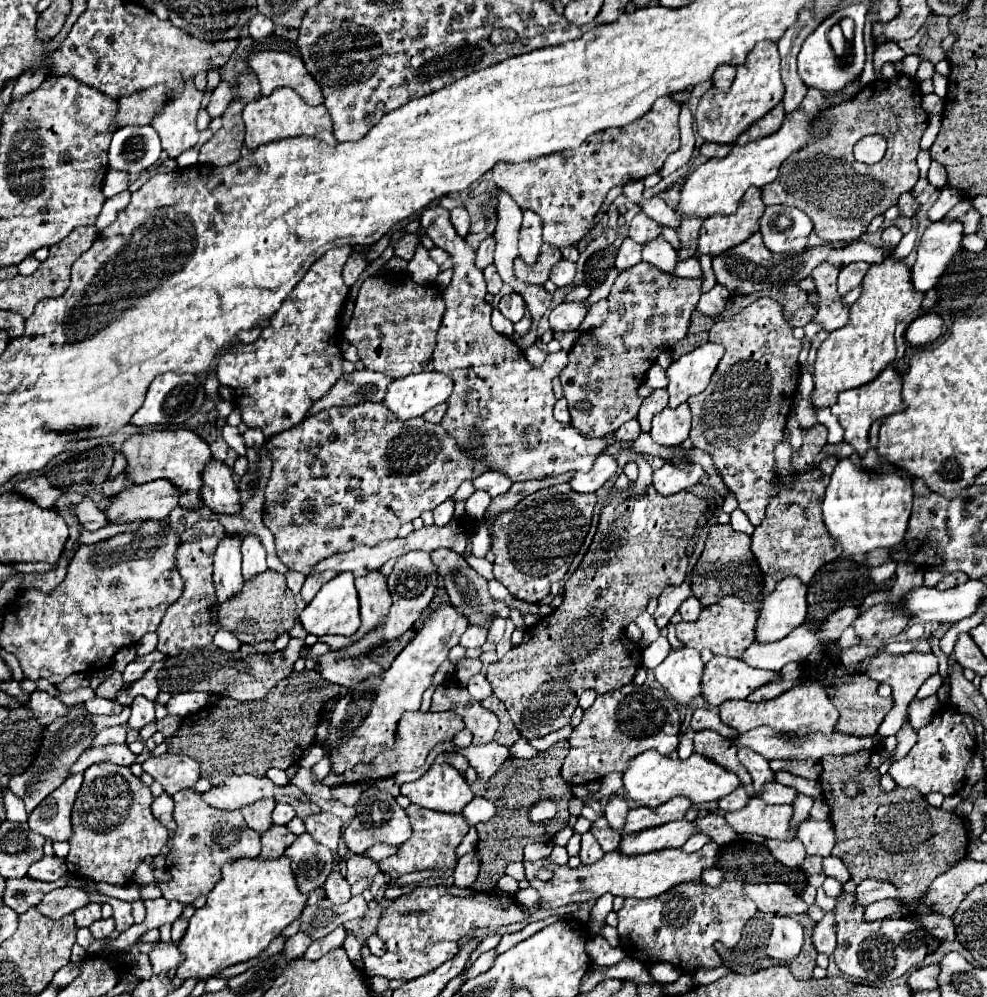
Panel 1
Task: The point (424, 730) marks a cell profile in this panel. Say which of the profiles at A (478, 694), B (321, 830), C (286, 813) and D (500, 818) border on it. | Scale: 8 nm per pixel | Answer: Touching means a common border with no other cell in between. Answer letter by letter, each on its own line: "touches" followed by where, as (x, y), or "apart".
A: apart
B: apart
C: apart
D: apart

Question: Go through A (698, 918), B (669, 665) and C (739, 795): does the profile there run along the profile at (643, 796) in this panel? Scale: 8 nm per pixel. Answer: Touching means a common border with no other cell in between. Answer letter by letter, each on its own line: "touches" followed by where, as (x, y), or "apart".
A: apart
B: apart
C: touches (728, 793)

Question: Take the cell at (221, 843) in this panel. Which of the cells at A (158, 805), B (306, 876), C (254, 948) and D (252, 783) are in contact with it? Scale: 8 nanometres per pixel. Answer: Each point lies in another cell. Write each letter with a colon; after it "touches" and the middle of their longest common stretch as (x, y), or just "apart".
A: touches (173, 813)
B: apart
C: touches (229, 863)
D: touches (216, 807)

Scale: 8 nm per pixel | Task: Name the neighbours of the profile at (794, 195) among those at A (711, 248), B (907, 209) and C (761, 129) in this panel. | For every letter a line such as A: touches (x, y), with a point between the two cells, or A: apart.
A: touches (761, 197)
B: touches (900, 195)
C: apart

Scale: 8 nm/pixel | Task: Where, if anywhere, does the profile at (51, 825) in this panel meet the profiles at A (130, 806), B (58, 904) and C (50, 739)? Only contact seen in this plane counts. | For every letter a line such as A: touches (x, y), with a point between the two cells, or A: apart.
A: touches (72, 808)
B: apart
C: touches (48, 795)

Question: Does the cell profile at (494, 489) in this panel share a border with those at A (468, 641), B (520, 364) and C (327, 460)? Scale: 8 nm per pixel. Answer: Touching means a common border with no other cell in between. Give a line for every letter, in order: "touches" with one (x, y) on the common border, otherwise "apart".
A: apart
B: touches (501, 473)
C: touches (479, 474)

